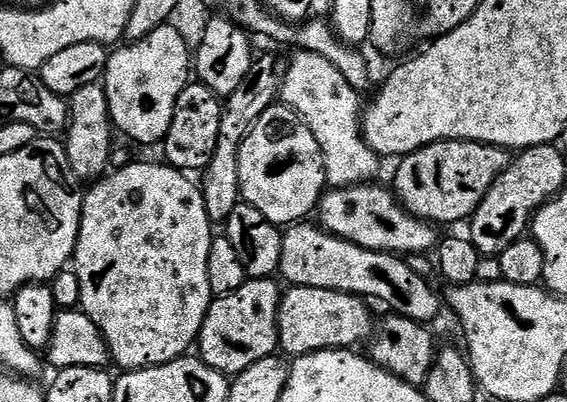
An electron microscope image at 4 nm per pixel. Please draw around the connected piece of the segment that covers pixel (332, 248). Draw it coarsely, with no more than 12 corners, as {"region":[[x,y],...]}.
{"region":[[312,221],[283,232],[294,287],[385,303],[431,324],[442,299],[407,258]]}

